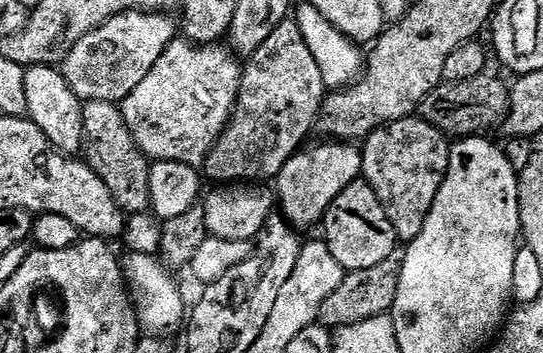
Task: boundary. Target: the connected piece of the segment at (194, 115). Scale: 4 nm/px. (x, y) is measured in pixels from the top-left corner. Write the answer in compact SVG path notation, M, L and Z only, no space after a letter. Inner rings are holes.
M182 36L176 37L165 52L161 52L161 60L153 64L149 76L145 76L145 80L141 80L141 84L122 100L123 119L133 140L145 151L148 159L174 160L186 166L202 167L207 153L215 146L235 111L243 71L240 59L226 45L194 46Z

